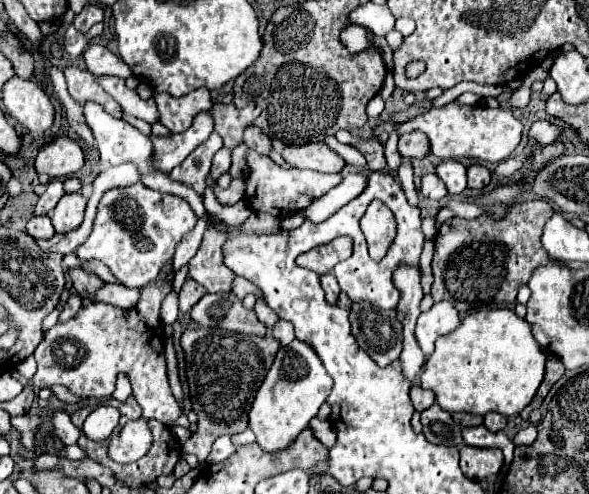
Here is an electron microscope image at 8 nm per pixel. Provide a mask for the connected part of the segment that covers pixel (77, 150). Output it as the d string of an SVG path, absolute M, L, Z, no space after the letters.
M57 138L43 146L37 154L35 168L51 178L65 178L83 166L83 150L71 138Z

